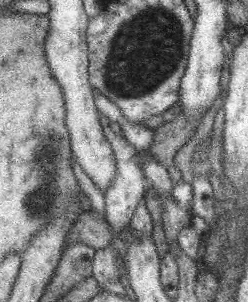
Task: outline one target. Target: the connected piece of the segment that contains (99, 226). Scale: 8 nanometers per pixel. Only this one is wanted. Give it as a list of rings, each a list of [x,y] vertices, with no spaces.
[[[83,211],[75,217],[62,244],[63,250],[69,244],[80,242],[93,249],[106,247],[111,240],[112,231],[106,220],[98,212]]]

